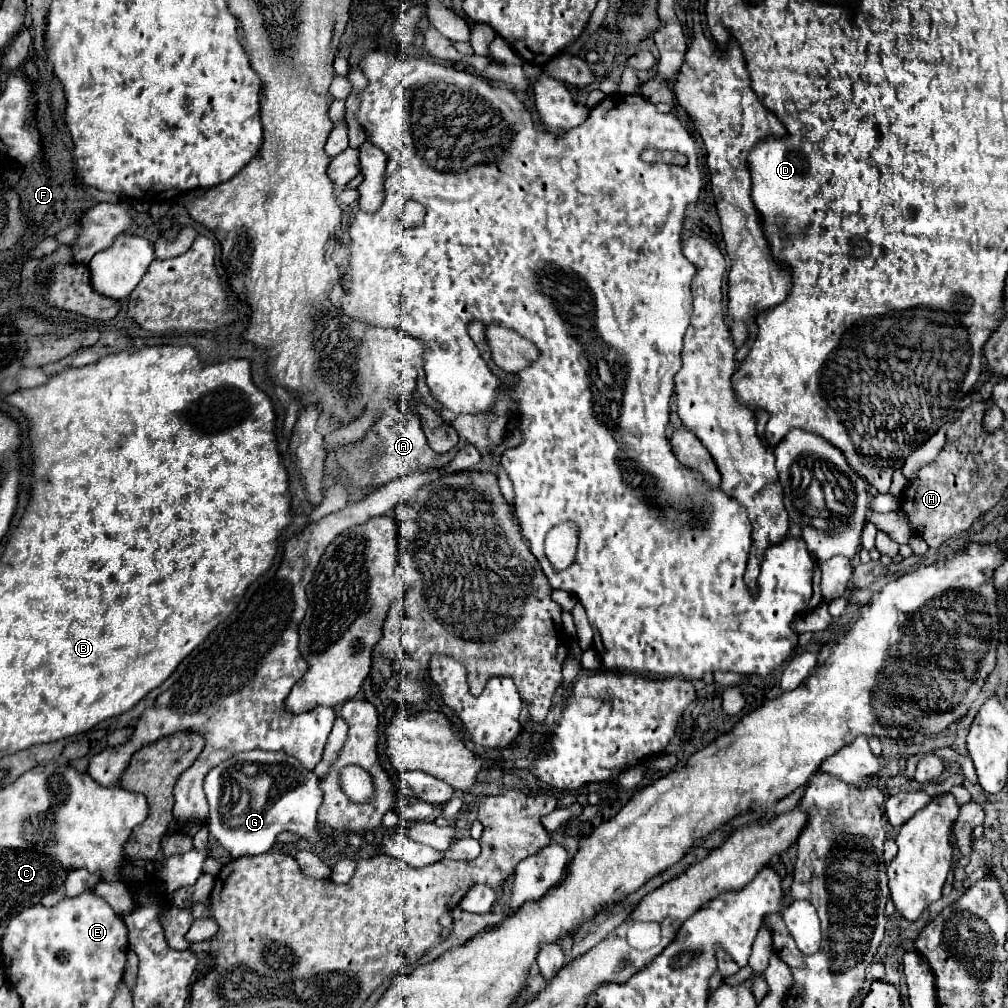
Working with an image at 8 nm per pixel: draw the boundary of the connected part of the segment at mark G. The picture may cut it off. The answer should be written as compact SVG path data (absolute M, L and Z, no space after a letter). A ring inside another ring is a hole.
M239 752L207 772L203 788L209 802L207 828L231 858L257 856L271 850L281 832L293 832L315 846L325 846L325 838L317 828L317 810L323 802L319 778L285 752ZM235 786L241 792L237 802L233 800ZM273 786L275 798L269 796Z

